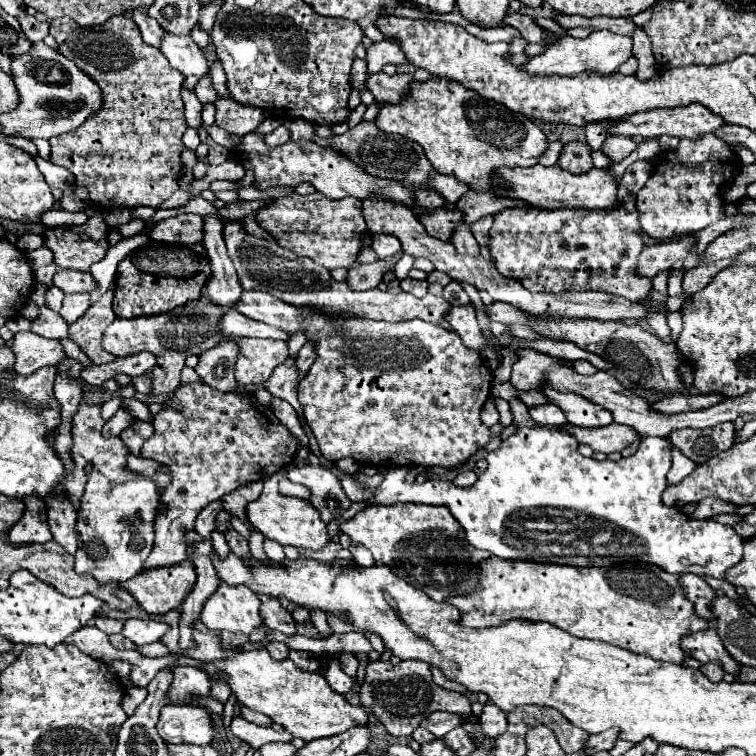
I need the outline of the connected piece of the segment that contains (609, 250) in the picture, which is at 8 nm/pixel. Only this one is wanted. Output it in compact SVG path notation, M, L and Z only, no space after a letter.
M649 160L633 162L619 184L619 198L623 198L623 206L619 210L525 210L511 208L495 214L495 222L489 230L489 252L495 262L495 268L505 278L515 278L531 292L553 292L559 294L563 290L599 290L615 296L623 296L627 300L645 302L651 296L651 280L635 274L635 262L645 246L643 236L639 234L639 214L635 210L635 196L639 188L651 176Z

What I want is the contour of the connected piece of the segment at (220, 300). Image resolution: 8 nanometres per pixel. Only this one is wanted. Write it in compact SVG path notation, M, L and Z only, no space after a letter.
M205 216L203 220L205 220L205 226L203 226L201 244L207 250L207 260L209 260L209 268L211 268L211 276L207 278L205 292L215 304L219 304L223 308L233 308L233 304L239 300L243 288L239 284L231 258L227 256L227 250L225 250L223 222L217 216Z

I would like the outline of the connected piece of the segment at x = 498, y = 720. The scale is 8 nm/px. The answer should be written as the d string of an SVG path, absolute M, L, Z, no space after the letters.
M487 702L479 716L479 724L487 738L497 738L507 730L507 714L499 710L493 702Z

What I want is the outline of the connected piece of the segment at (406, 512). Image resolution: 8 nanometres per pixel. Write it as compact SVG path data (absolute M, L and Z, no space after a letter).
M367 506L351 520L341 522L339 530L347 534L353 544L371 550L375 564L391 566L395 576L415 588L421 588L435 602L443 602L453 594L473 592L479 586L479 566L469 562L463 528L455 522L447 506Z

